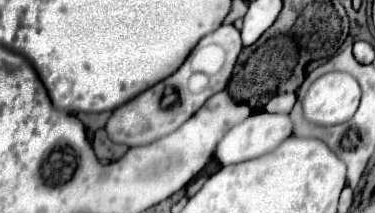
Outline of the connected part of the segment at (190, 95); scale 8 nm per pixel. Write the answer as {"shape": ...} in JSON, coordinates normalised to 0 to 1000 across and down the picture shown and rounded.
{"shape":[[[595,113],[573,150],[536,178],[536,197],[515,225],[515,244],[499,263],[499,282],[467,347],[456,347],[451,366],[413,394],[408,413],[387,423],[381,441],[360,451],[339,488],[301,516],[280,592],[291,648],[317,676],[376,685],[413,667],[419,648],[472,610],[547,488],[552,460],[563,460],[568,441],[589,432],[605,404],[643,225],[648,216],[643,216],[637,141],[616,113]]]}

